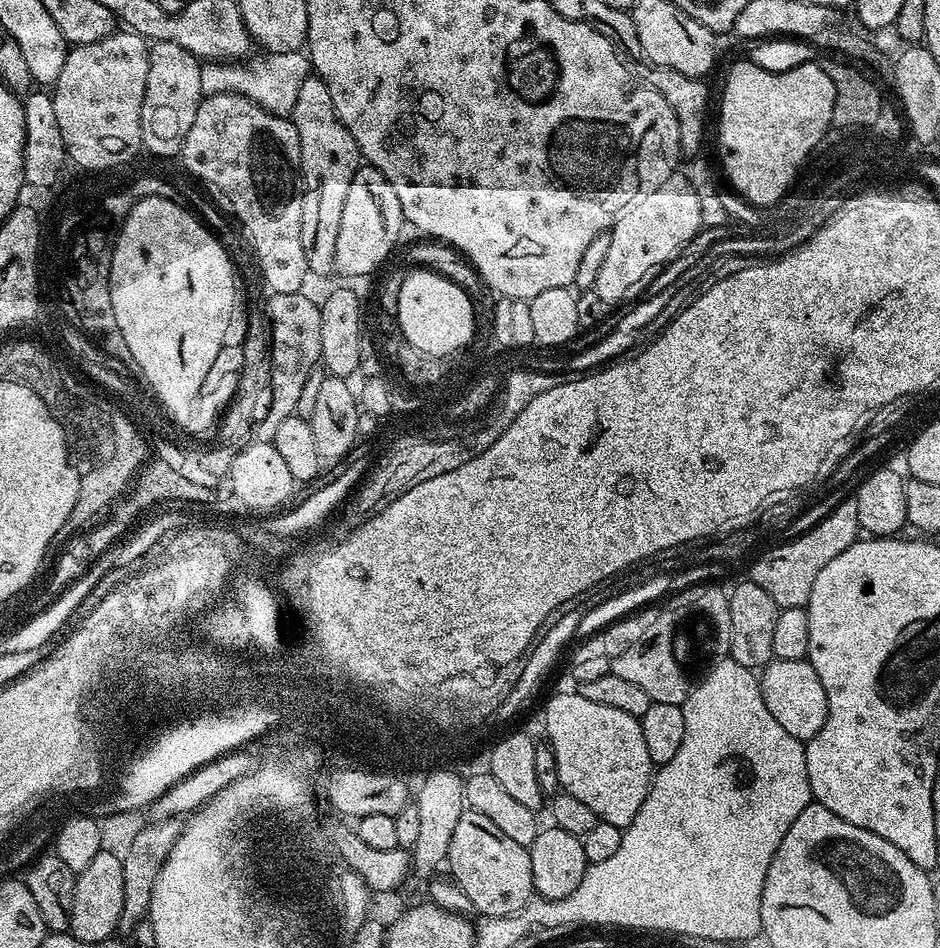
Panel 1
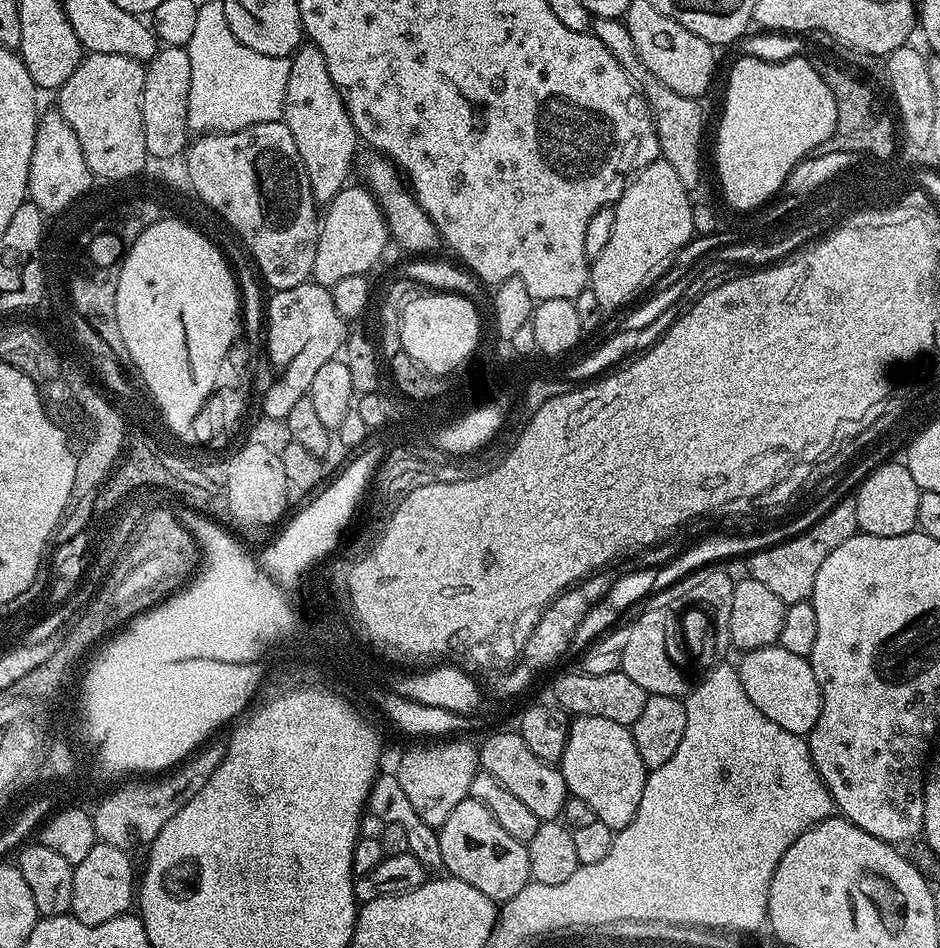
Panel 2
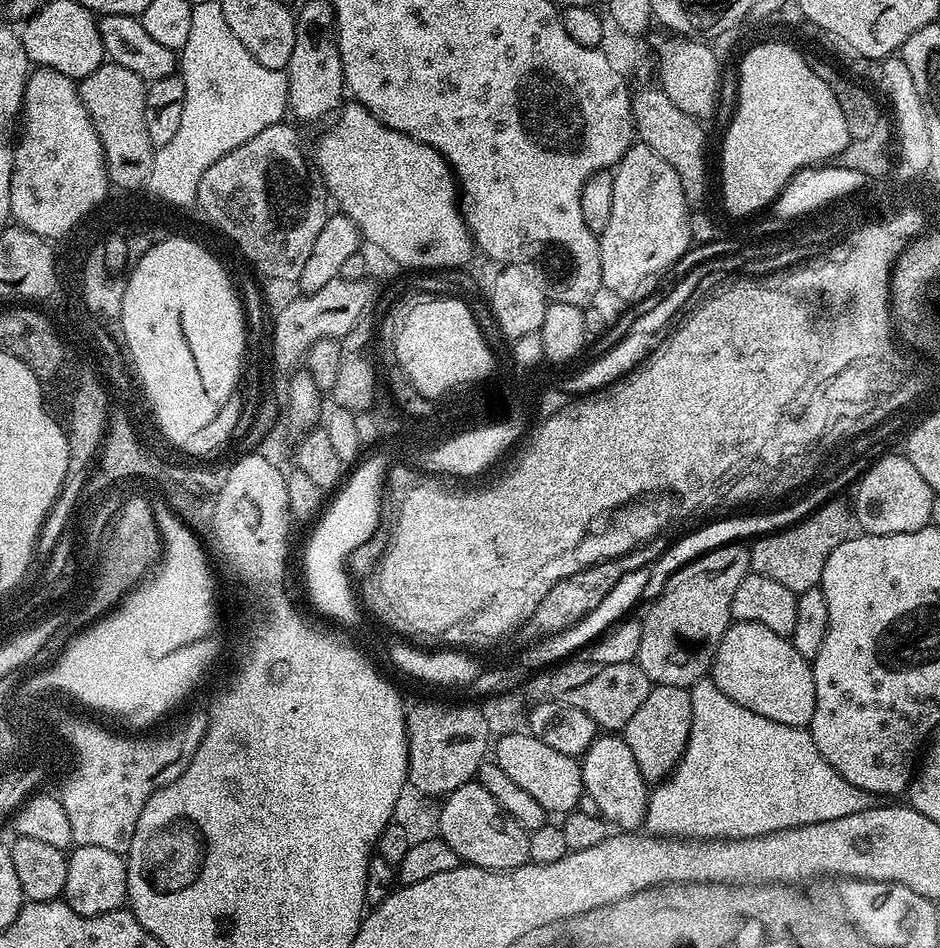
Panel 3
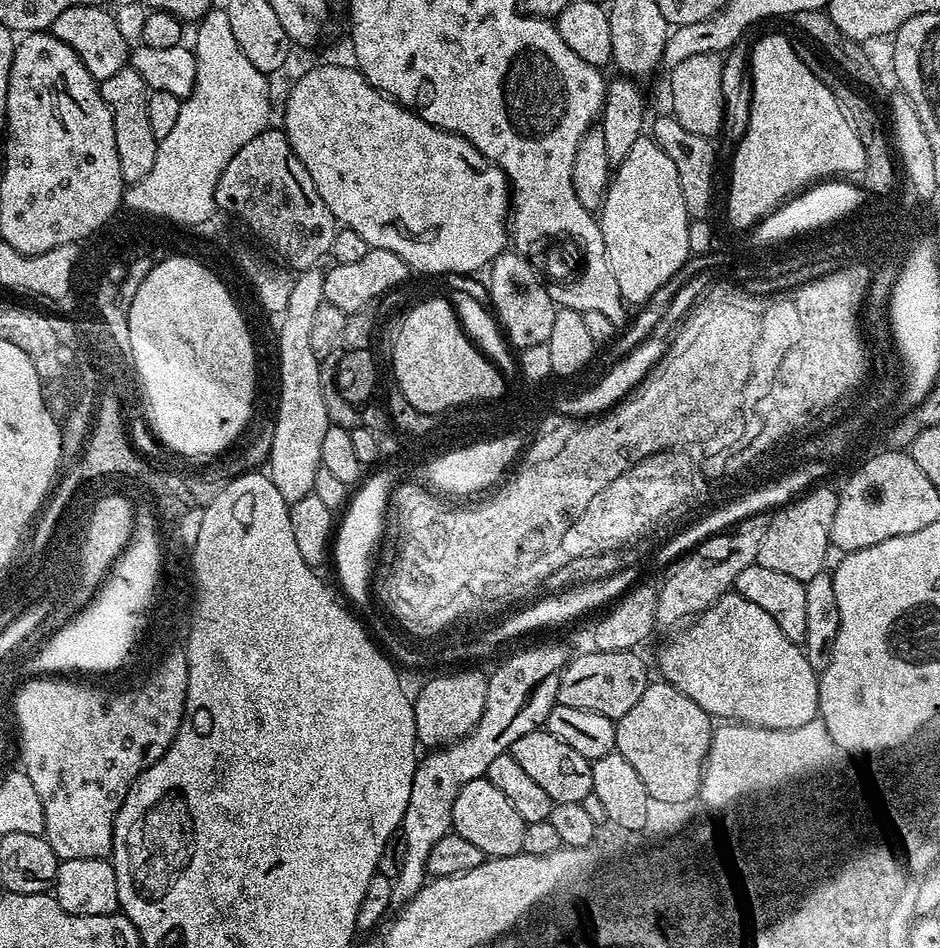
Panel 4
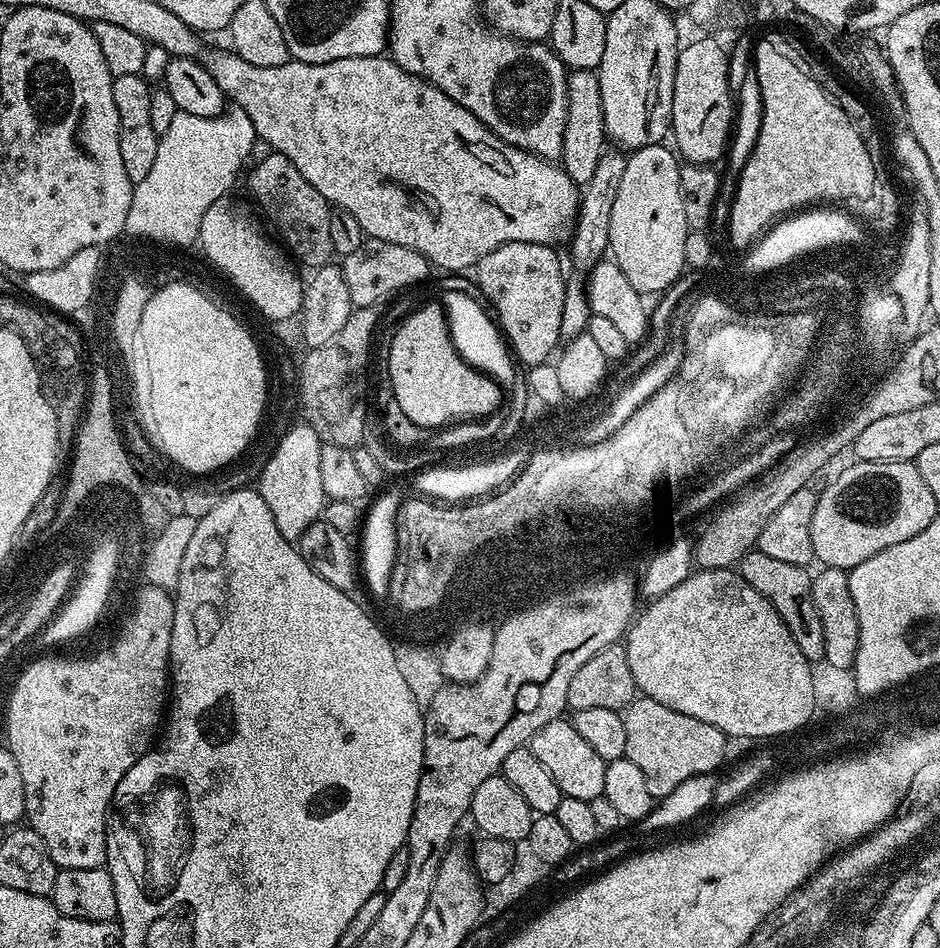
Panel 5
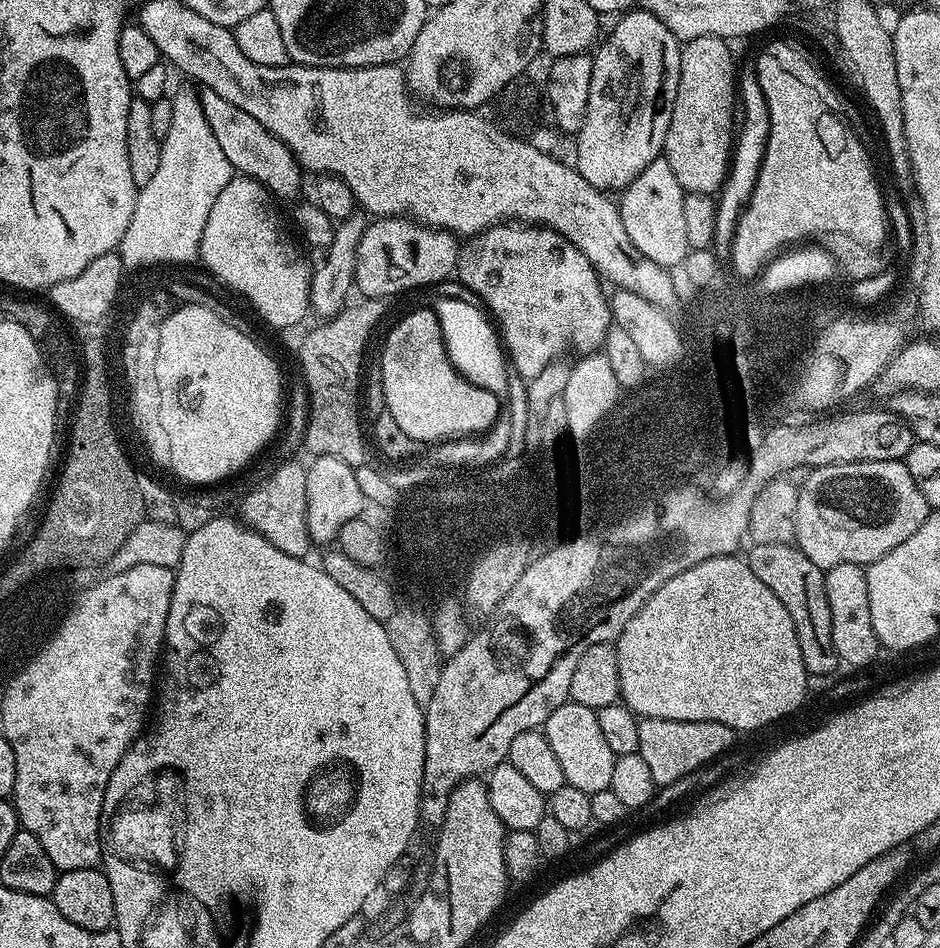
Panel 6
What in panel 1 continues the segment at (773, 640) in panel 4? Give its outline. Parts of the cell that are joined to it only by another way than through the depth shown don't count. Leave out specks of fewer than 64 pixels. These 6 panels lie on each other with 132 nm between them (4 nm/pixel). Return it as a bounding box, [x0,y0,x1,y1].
[759,658,828,742]

